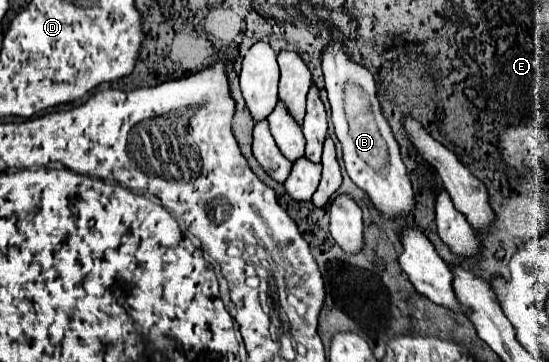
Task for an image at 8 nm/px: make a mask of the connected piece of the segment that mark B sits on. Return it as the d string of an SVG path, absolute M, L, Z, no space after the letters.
M333 26L333 34L323 48L321 66L331 104L331 120L343 146L343 162L349 178L369 194L371 202L385 216L407 214L415 206L413 190L399 154L399 144L381 110L373 74L369 68L353 62L353 58L347 54L345 34L337 26Z

